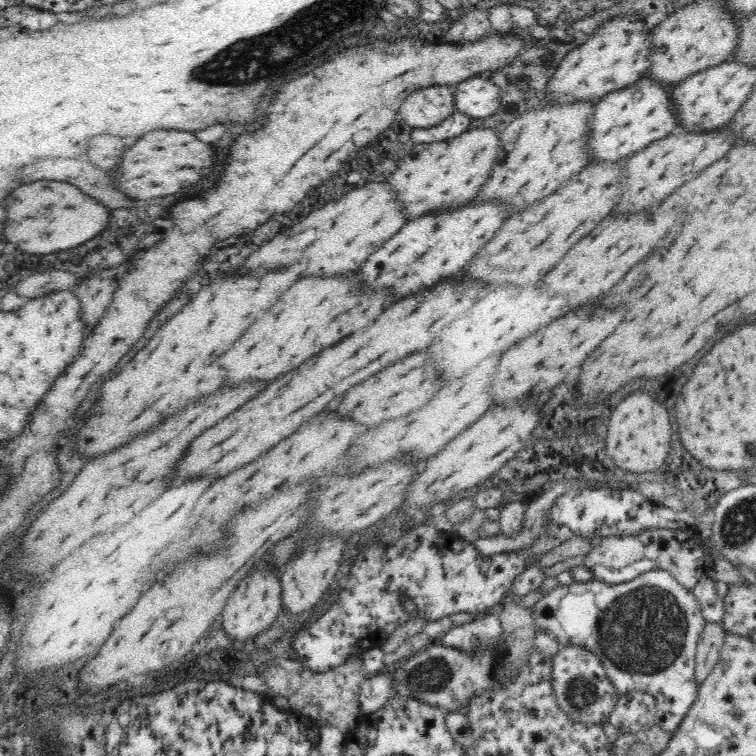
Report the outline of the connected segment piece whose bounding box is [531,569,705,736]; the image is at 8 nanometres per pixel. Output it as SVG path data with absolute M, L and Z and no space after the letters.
M654 569L621 584L607 584L593 578L586 584L558 584L552 591L535 597L531 607L536 631L550 631L554 627L559 646L576 645L590 650L600 659L608 680L620 696L634 690L651 694L657 704L655 719L668 735L671 736L680 726L698 696L695 657L705 618L693 591L680 585L670 572Z

